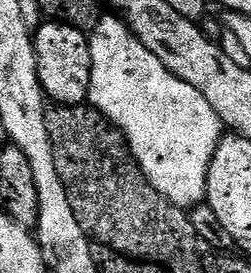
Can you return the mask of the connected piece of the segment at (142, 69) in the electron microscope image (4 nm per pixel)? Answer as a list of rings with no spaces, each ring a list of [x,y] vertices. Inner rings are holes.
[[[102,16],[97,27],[88,35],[91,48],[88,101],[114,126],[120,128],[139,168],[168,202],[182,208],[202,205],[205,202],[211,160],[223,137],[221,117],[217,115],[215,108],[211,108],[211,104],[207,104],[202,94],[191,88],[191,84],[172,74],[163,60],[159,60],[155,52],[151,52],[135,37],[120,17],[112,17]]]

